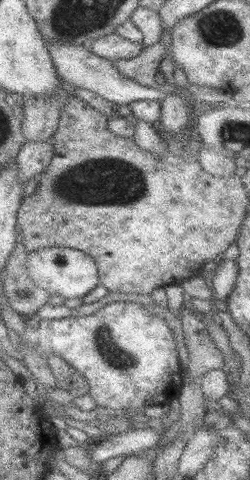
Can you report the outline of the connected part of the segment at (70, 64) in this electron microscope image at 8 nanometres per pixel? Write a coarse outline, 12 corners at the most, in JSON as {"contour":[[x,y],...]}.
{"contour":[[45,41],[61,80],[113,105],[161,101],[81,45]]}

